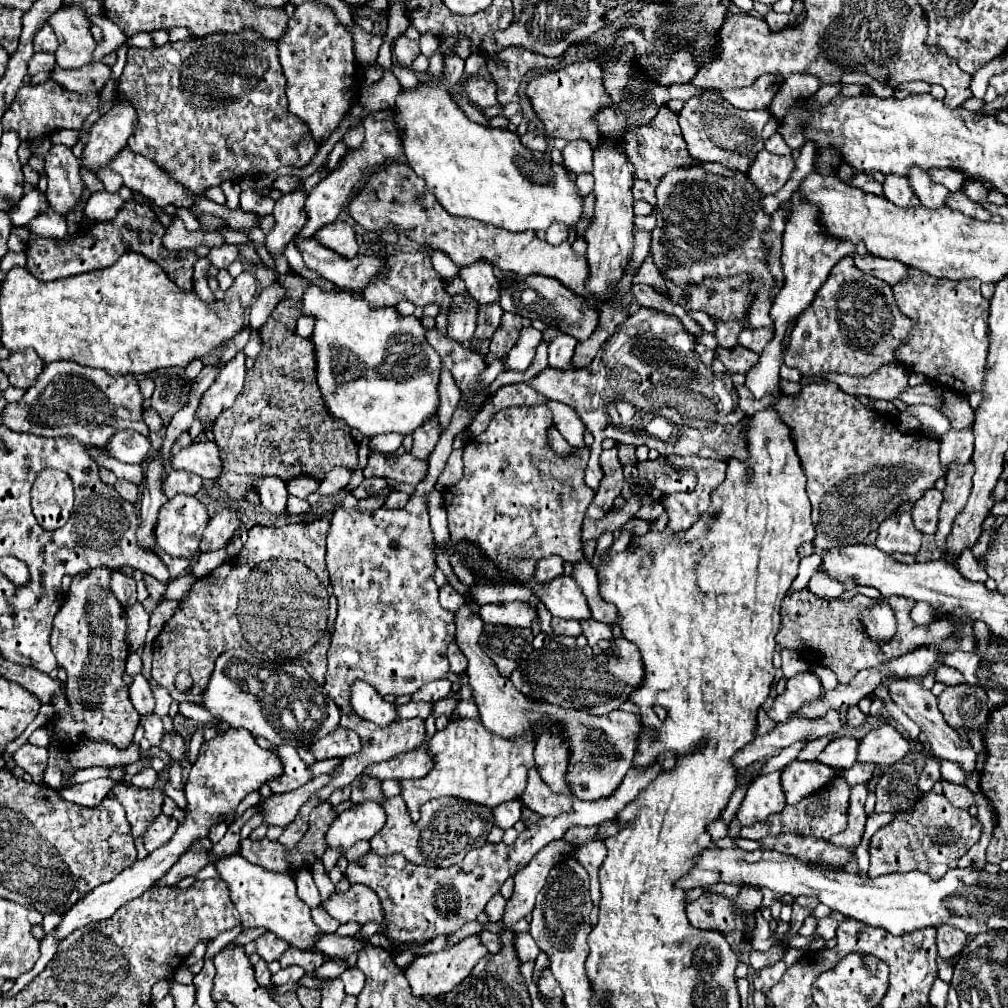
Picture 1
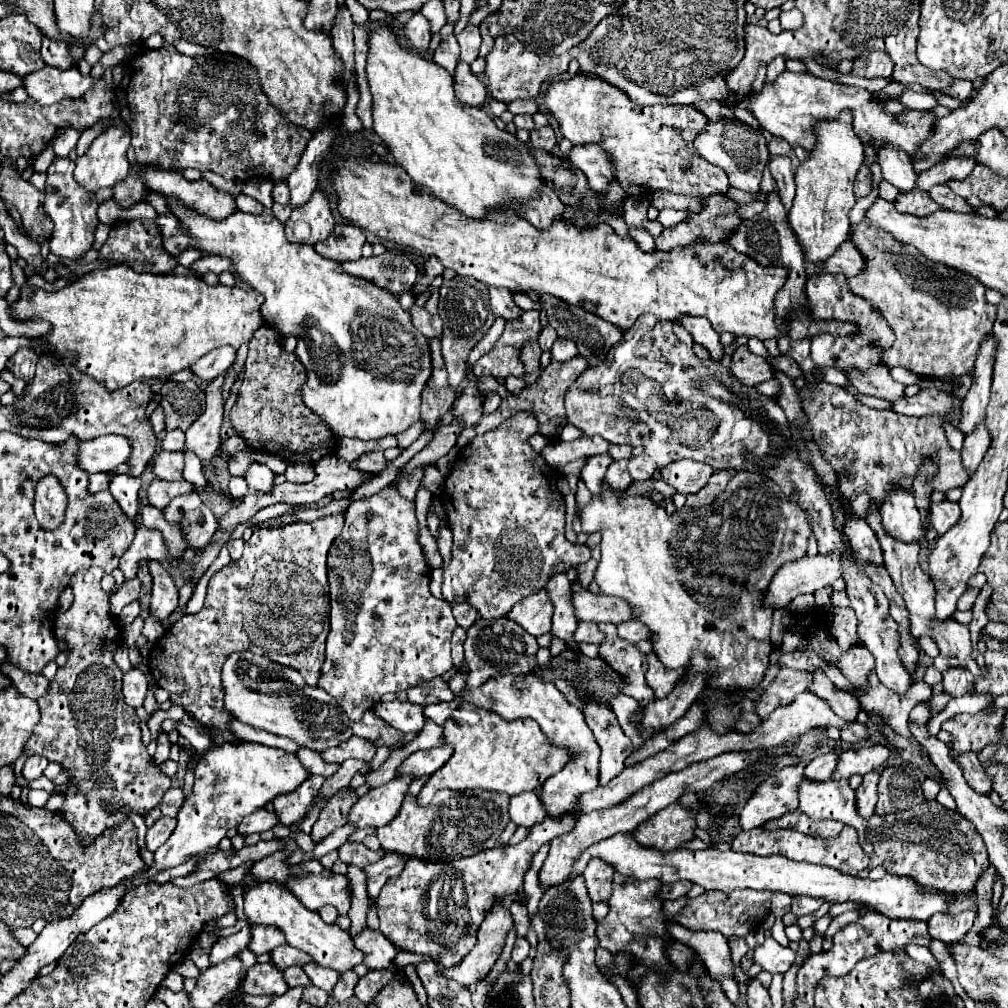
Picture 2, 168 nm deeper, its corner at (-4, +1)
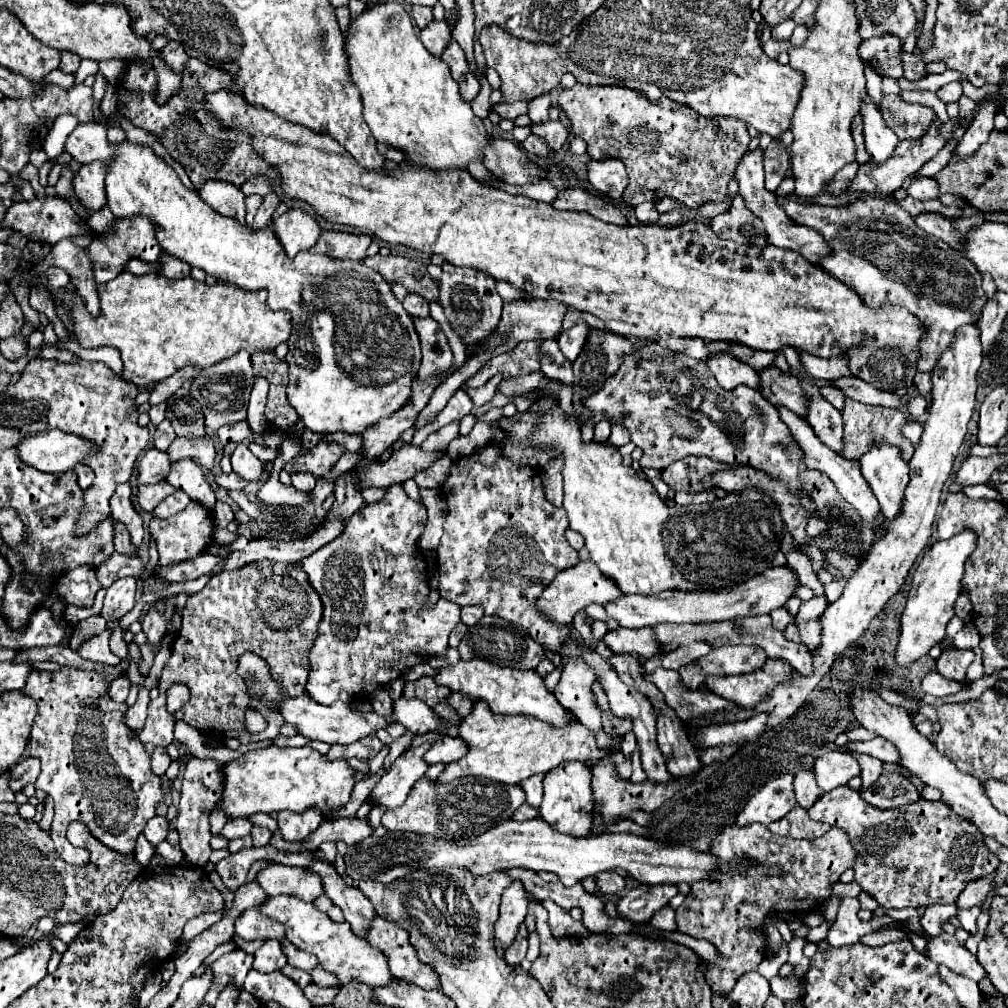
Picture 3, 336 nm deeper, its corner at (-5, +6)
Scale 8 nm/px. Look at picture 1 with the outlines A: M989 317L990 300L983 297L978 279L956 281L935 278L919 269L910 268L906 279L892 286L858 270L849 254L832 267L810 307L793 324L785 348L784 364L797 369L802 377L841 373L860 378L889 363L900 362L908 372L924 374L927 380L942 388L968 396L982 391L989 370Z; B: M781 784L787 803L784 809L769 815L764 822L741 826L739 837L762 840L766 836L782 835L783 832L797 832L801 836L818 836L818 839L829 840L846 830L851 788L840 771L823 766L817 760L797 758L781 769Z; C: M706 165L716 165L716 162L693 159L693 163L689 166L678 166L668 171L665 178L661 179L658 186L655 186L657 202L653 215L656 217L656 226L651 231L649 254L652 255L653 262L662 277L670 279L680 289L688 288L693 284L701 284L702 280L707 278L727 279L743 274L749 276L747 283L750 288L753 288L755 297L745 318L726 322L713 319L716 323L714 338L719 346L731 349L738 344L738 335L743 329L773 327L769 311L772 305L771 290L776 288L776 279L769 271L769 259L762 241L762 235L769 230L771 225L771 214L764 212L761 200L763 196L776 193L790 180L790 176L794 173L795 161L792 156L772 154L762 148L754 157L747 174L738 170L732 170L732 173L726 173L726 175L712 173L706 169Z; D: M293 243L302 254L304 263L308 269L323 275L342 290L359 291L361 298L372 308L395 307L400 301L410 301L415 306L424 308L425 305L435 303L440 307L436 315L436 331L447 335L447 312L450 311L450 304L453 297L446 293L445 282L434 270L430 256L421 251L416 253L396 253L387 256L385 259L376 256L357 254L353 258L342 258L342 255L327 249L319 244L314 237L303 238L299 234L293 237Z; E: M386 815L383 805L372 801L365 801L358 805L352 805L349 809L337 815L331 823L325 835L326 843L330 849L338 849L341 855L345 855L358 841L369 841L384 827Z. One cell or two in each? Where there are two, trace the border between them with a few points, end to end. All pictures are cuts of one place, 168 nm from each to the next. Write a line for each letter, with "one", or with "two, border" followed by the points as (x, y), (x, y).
A: two, border (892, 286), (894, 302), (914, 322), (910, 338), (895, 353), (897, 361)
B: two, border (836, 771), (829, 782), (821, 789), (808, 794), (797, 802), (787, 804)
C: two, border (747, 173), (751, 182), (763, 195)
D: two, border (384, 259), (380, 271), (360, 291)
E: one

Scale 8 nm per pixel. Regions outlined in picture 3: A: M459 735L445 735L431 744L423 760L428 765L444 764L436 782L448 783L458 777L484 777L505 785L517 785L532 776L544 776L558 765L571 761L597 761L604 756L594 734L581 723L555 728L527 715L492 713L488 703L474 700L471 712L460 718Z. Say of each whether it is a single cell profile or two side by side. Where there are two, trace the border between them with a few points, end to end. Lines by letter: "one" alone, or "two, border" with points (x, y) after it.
A: two, border (458, 735), (466, 745), (467, 750), (463, 756), (444, 764)

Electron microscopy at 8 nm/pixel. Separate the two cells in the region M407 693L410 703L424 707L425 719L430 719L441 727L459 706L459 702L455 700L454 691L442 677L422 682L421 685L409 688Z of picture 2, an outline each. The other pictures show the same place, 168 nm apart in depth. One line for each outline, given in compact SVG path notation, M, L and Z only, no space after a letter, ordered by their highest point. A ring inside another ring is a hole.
M436 677L428 682L422 682L421 685L409 688L407 693L410 703L423 707L455 700L454 691L449 688L448 682L445 682L442 677Z
M451 700L451 702L440 702L438 704L431 704L424 707L425 719L434 721L435 724L439 724L441 727L444 726L445 722L448 721L450 715L454 713L454 710L458 708L459 702Z

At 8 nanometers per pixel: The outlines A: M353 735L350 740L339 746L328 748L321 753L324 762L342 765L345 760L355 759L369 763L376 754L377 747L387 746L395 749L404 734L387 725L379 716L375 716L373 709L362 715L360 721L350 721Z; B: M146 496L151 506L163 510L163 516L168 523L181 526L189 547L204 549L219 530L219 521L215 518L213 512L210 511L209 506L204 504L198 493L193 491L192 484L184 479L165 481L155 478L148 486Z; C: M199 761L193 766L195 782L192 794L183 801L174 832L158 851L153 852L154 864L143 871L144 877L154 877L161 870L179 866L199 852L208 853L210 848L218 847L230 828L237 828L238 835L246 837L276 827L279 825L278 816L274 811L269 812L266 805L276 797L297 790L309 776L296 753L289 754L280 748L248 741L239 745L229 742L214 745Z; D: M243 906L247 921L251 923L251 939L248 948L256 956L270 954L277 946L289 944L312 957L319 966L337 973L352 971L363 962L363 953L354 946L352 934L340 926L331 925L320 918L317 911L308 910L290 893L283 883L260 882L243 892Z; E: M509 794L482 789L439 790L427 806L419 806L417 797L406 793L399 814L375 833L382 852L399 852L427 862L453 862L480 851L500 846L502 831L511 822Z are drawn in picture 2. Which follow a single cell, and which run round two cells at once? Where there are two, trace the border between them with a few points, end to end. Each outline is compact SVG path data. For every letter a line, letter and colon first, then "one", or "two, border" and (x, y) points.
A: two, border (353, 735), (367, 738), (376, 747)
B: two, border (193, 491), (174, 497), (163, 509)
C: two, border (265, 807), (255, 809), (246, 815), (237, 827)
D: two, border (251, 924), (275, 925), (283, 933), (287, 943)
E: one

